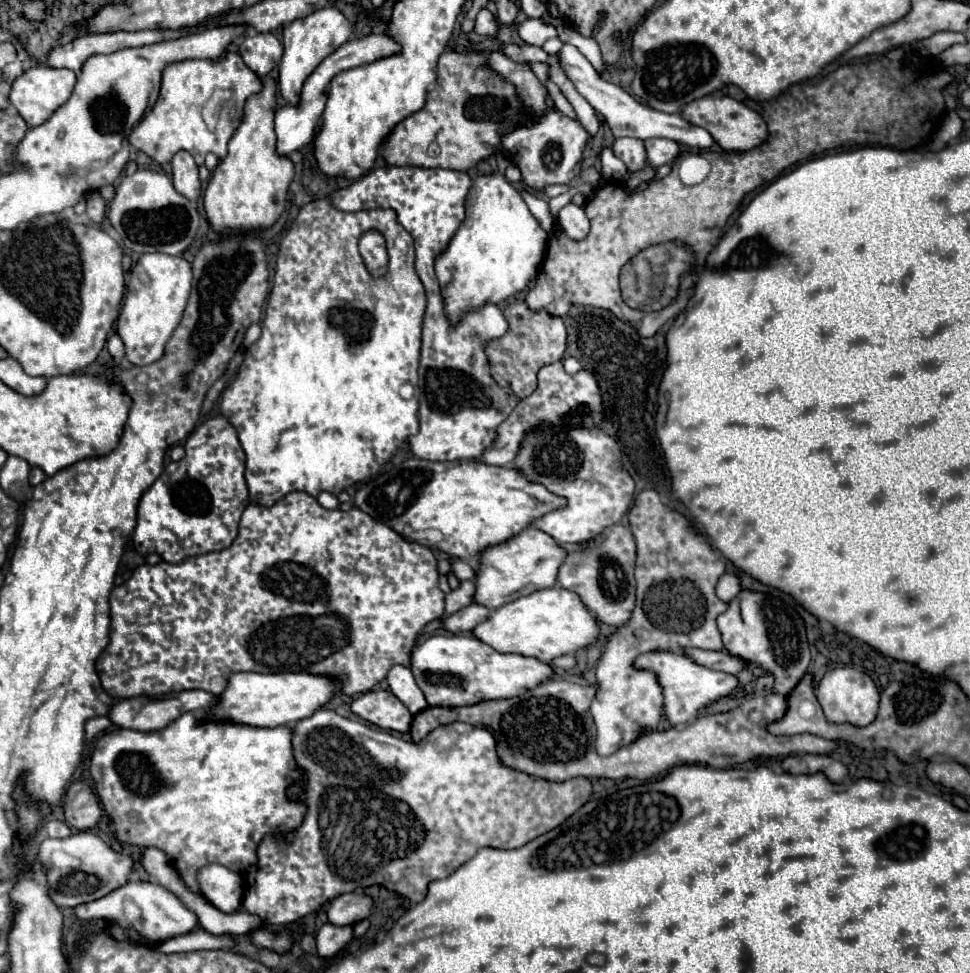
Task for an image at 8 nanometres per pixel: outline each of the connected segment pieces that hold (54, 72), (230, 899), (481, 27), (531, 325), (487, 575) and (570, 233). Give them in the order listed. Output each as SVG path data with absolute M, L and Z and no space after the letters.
M38 64L14 80L10 90L10 104L26 120L26 124L34 128L42 124L46 118L50 118L50 114L70 98L74 84L76 84L76 74L72 70L66 70L66 68L58 70L58 68Z
M209 864L200 869L197 877L201 893L216 908L220 908L222 912L234 912L240 908L244 886L240 886L242 878L236 872L220 864Z
M486 8L480 10L480 14L478 14L478 18L476 18L474 32L480 34L480 36L490 36L490 38L494 38L494 36L498 34L498 30L500 30L500 26L498 26L498 20L494 18L494 14L488 12Z
M514 302L510 304L506 310L504 310L504 316L510 324L508 332L500 338L500 340L494 340L486 352L488 352L488 360L490 360L490 368L492 368L492 376L494 380L500 384L500 386L512 386L512 390L520 396L520 398L526 398L530 396L534 390L536 390L536 374L542 366L550 364L550 362L558 362L562 356L564 356L564 350L566 350L566 324L560 316L552 316L548 312L530 312L528 306L524 302Z
M532 526L504 544L486 548L478 560L474 602L488 608L500 608L520 596L532 594L534 590L552 588L558 580L560 562L564 562L566 556L568 552L554 538L548 538L548 534Z
M572 202L566 204L564 208L560 208L558 224L566 232L566 236L572 238L572 240L582 240L590 230L590 222L588 222L588 218L584 214L584 208L576 206Z

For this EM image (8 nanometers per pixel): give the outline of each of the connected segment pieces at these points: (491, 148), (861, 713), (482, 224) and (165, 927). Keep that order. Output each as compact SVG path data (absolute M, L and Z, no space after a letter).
M444 52L438 58L438 80L430 88L426 96L426 104L420 112L402 120L388 140L384 142L384 158L392 166L420 166L420 168L448 168L448 170L468 170L482 160L488 160L500 150L500 142L504 134L520 126L532 126L536 116L524 106L516 88L500 78L488 64L484 54L476 52Z
M834 668L824 674L820 684L816 686L816 698L832 722L850 722L856 726L868 726L878 714L878 688L872 678L856 668Z
M492 174L492 176L478 176L472 182L472 188L466 196L466 218L458 232L448 242L446 250L438 254L436 258L436 276L442 288L444 298L444 312L448 316L448 322L456 326L464 314L478 310L484 304L500 304L514 294L528 288L532 280L536 280L540 264L546 254L546 240L548 234L540 228L536 218L530 214L524 198L520 192L510 186L510 182L504 180L504 174Z
M128 882L100 900L76 906L76 916L80 920L110 920L124 928L134 928L142 934L150 944L162 942L172 936L188 934L198 924L198 918L192 910L188 910L178 896L174 896L168 888L154 882Z

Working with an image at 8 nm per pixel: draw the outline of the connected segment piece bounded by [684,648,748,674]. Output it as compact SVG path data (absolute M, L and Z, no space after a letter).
M684 650L688 656L692 656L698 664L706 666L706 668L712 668L712 670L722 670L722 672L728 672L728 674L738 674L742 672L748 662L744 662L742 658L736 658L732 654L728 654L726 650L718 650L718 652L708 652L708 650Z

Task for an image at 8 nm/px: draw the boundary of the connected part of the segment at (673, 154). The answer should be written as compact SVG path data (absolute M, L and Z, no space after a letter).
M648 138L644 140L644 146L648 152L648 164L654 168L662 164L670 164L680 154L678 142L668 140L668 138Z

